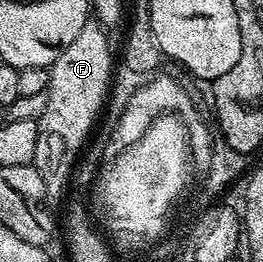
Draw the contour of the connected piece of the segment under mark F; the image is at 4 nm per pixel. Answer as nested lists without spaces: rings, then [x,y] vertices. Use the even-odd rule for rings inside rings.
[[[89,20],[85,28],[77,32],[73,44],[69,44],[49,68],[47,103],[45,112],[41,112],[37,120],[37,152],[33,163],[41,180],[45,180],[48,195],[56,196],[66,188],[71,169],[79,158],[79,149],[86,144],[99,114],[101,118],[104,113],[113,77],[111,42],[107,34],[98,21]]]

